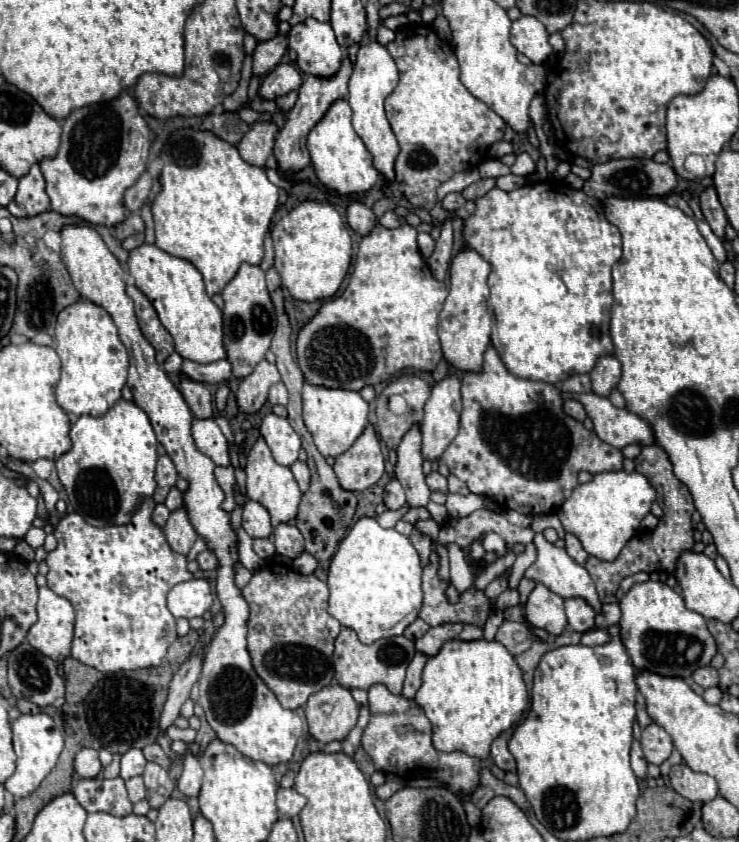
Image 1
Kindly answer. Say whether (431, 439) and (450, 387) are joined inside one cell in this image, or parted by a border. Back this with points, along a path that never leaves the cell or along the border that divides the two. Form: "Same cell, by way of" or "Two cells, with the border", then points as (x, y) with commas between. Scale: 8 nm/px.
Same cell, by way of (430, 429)

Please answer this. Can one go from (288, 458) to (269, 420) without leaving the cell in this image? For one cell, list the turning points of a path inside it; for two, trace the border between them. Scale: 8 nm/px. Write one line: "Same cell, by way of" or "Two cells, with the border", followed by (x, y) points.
Same cell, by way of (287, 457), (284, 442), (278, 438)

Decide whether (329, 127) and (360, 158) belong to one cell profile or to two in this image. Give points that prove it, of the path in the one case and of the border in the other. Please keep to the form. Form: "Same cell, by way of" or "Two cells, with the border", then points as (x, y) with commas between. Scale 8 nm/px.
Same cell, by way of (343, 153)

